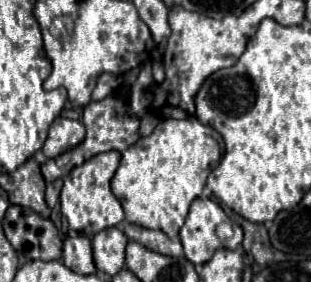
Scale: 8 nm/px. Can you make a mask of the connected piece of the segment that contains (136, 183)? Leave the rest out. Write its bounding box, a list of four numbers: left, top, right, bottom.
[111,117,222,237]

